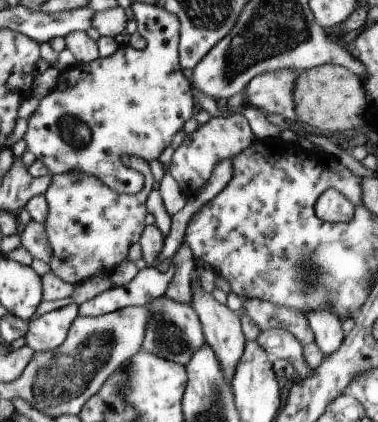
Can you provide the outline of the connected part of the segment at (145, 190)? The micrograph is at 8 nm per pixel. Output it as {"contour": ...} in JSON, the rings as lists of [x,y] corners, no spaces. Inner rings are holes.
{"contour":[[[124,154],[120,162],[143,176],[143,186],[137,193],[114,192],[99,178],[80,169],[53,175],[52,184],[45,194],[49,202],[45,225],[54,253],[50,268],[68,284],[80,284],[100,274],[108,276],[129,257],[133,246],[141,242],[147,227],[146,200],[154,188],[154,176],[148,161],[139,156]]]}

